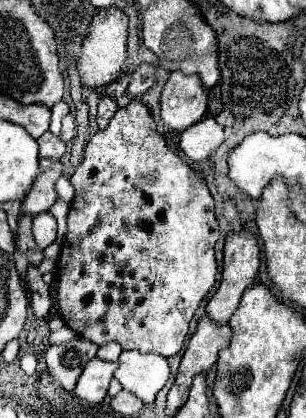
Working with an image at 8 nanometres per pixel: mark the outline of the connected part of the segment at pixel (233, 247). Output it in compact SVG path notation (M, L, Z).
M230 233L226 237L224 245L224 269L222 269L222 281L218 291L212 295L212 299L206 305L206 315L216 323L216 325L228 325L232 313L236 311L242 293L256 281L256 273L260 267L260 249L258 243L252 235L248 233Z

